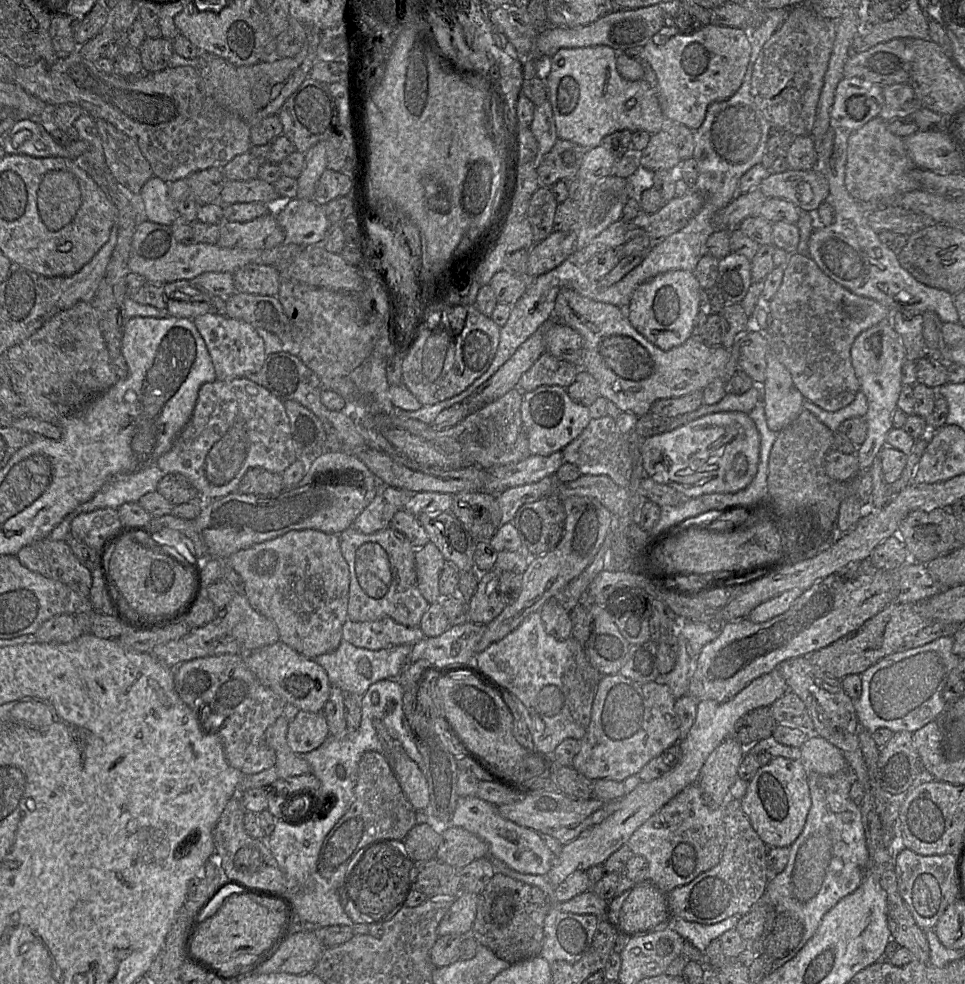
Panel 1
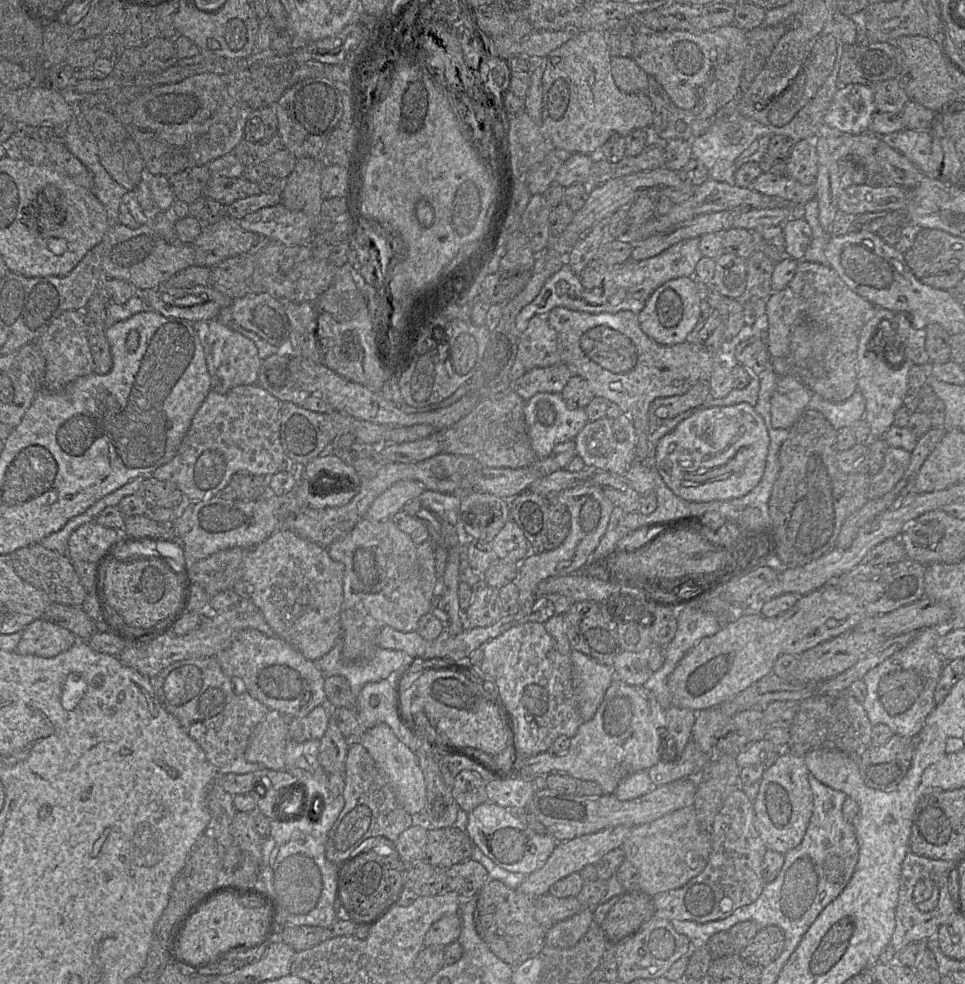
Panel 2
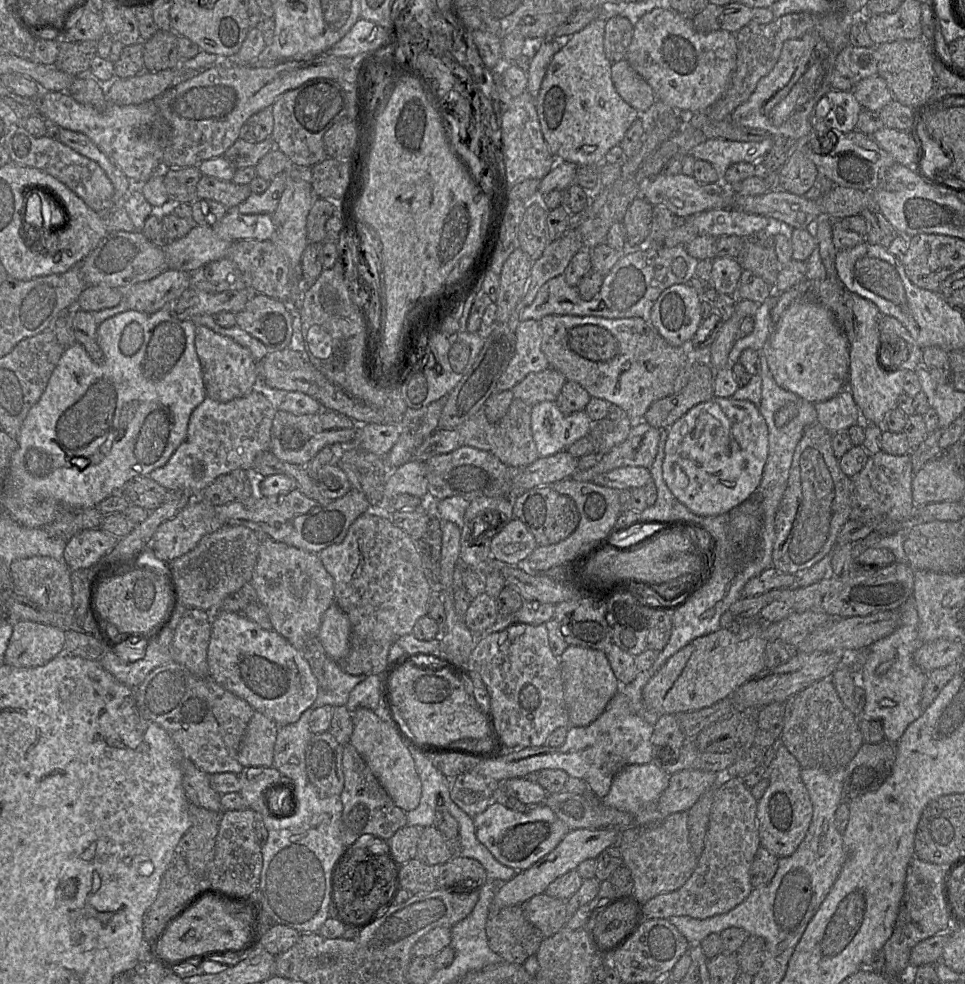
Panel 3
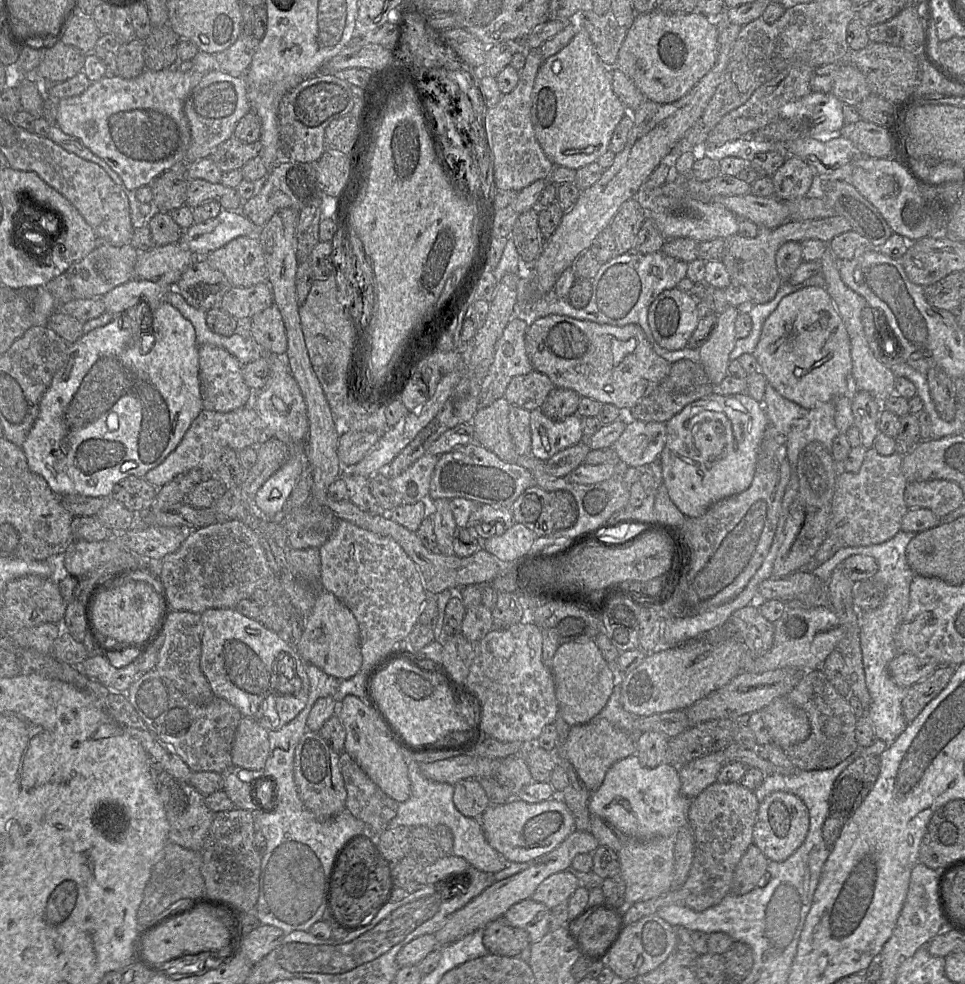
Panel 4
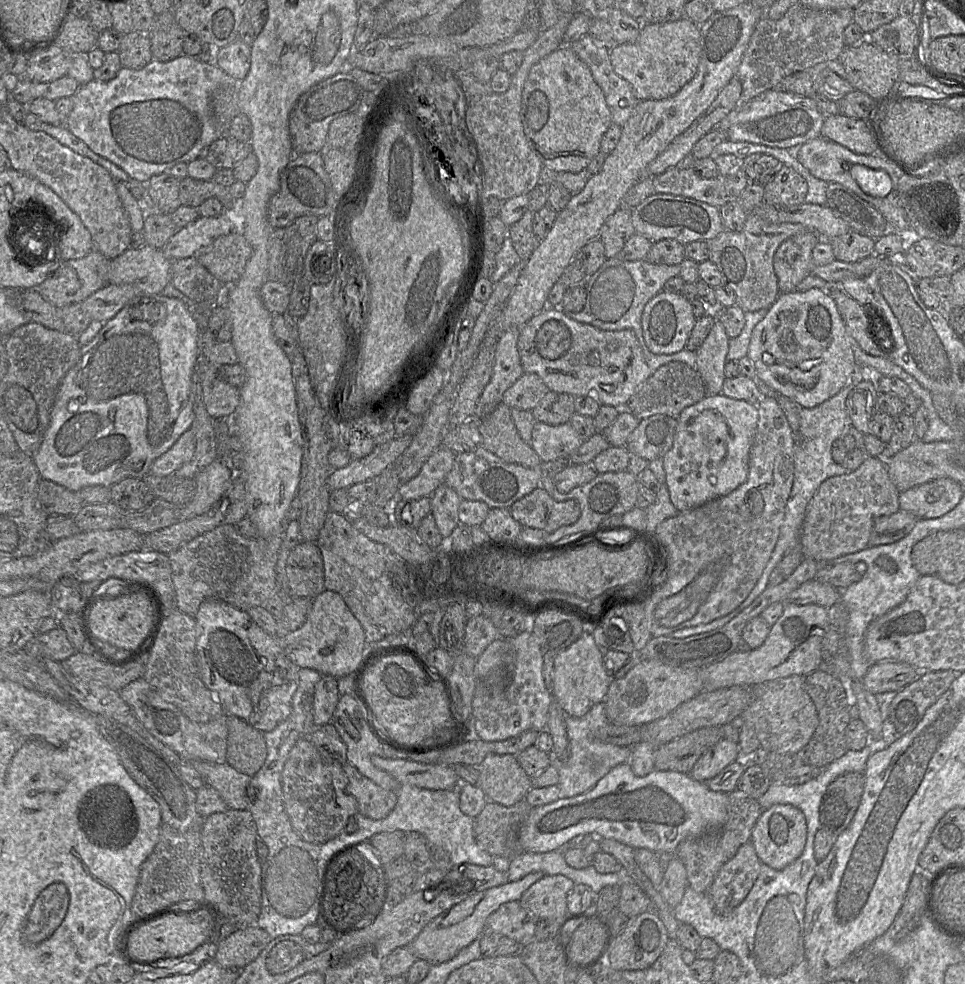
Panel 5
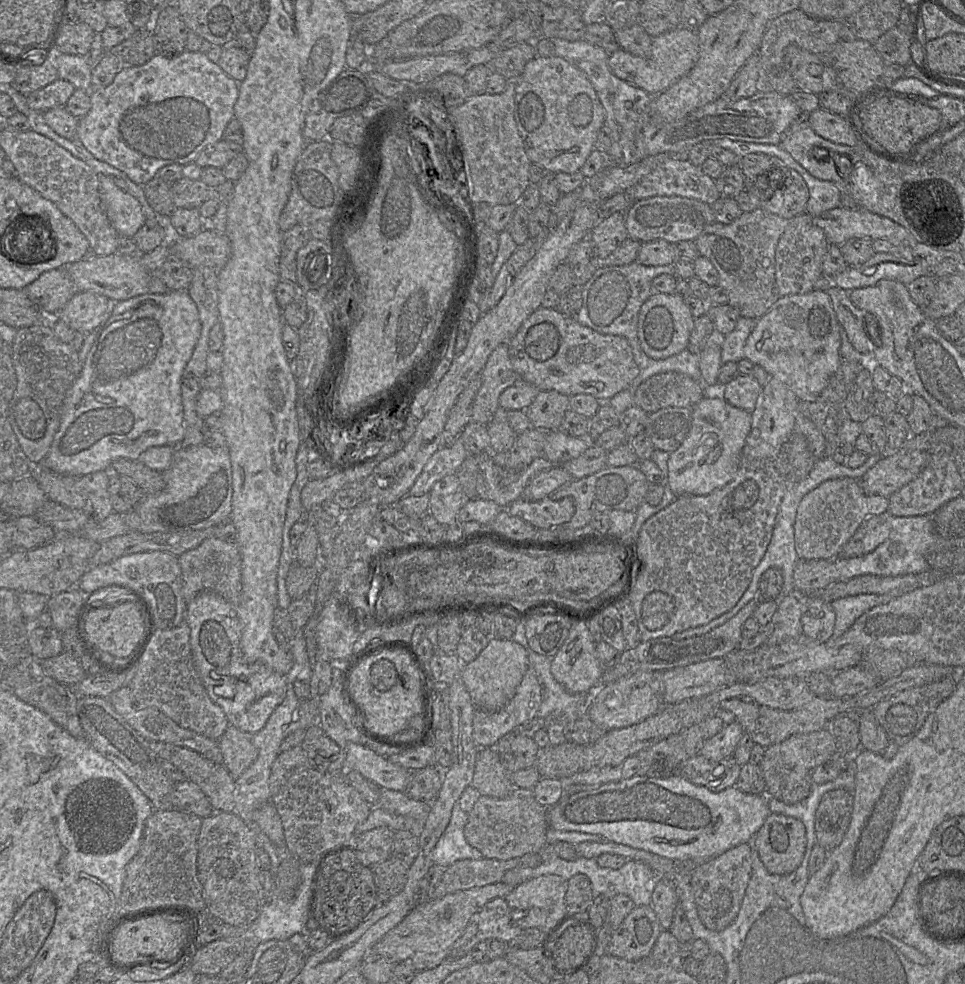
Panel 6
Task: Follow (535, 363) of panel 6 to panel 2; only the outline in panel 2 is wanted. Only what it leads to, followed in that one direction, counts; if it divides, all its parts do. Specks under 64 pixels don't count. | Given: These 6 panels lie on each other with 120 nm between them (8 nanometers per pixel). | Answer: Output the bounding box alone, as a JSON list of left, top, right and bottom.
[546,307,718,468]

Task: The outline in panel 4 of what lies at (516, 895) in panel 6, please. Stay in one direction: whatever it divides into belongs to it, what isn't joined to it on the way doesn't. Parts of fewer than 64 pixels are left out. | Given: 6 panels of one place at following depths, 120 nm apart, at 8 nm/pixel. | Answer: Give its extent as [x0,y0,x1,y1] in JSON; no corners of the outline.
[531,871,579,909]

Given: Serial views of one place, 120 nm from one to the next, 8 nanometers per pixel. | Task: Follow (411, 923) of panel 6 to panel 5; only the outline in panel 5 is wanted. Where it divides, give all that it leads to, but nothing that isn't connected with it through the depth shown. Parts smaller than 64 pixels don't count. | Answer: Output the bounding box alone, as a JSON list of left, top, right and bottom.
[408,872,544,965]

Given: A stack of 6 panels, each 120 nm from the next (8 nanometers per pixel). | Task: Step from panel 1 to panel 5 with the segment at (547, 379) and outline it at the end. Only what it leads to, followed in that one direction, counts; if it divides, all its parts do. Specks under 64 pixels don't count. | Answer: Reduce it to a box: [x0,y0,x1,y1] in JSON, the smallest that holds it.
[502,373,548,411]

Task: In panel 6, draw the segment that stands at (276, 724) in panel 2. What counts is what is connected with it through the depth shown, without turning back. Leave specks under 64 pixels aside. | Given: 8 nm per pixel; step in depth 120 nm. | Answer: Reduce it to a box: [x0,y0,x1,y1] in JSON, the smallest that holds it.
[219,725,258,779]

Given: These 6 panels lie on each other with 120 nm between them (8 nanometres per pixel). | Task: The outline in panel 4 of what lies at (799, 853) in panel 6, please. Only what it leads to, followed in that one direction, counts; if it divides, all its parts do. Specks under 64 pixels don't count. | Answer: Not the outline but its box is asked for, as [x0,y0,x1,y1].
[753,791,810,862]

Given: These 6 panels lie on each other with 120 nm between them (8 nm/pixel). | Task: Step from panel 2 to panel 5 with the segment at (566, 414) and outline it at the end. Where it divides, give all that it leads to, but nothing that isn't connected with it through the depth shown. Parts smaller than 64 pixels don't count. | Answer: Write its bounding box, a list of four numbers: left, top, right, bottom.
[530,422,582,462]

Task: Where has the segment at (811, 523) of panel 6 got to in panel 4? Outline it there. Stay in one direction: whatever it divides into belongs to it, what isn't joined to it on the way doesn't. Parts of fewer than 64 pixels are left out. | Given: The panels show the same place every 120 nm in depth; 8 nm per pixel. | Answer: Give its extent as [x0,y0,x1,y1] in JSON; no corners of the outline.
[829,448,908,546]

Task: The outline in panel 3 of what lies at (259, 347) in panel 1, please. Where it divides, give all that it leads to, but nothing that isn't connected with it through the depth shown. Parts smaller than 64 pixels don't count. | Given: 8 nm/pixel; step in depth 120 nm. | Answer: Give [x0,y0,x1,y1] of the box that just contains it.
[195,326,258,403]

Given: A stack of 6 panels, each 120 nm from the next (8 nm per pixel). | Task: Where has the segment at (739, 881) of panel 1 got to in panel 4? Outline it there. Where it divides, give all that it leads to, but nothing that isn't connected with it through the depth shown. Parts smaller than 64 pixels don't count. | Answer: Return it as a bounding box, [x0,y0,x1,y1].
[619,782,759,929]

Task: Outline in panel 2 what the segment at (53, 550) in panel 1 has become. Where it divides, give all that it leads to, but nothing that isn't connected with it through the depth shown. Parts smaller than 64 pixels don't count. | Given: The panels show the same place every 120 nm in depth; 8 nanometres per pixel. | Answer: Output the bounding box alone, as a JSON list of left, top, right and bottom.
[10,543,87,607]

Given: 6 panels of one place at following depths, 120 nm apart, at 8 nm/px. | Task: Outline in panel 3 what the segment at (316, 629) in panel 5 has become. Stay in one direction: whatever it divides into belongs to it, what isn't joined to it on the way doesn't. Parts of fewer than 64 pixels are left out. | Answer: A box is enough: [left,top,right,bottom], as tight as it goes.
[317,603,351,661]

